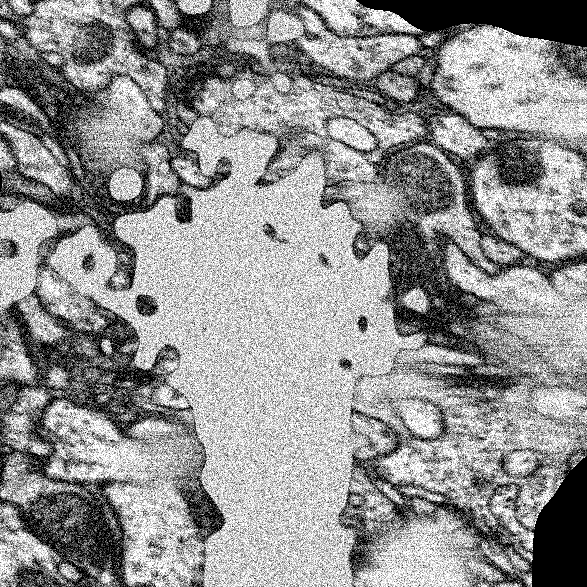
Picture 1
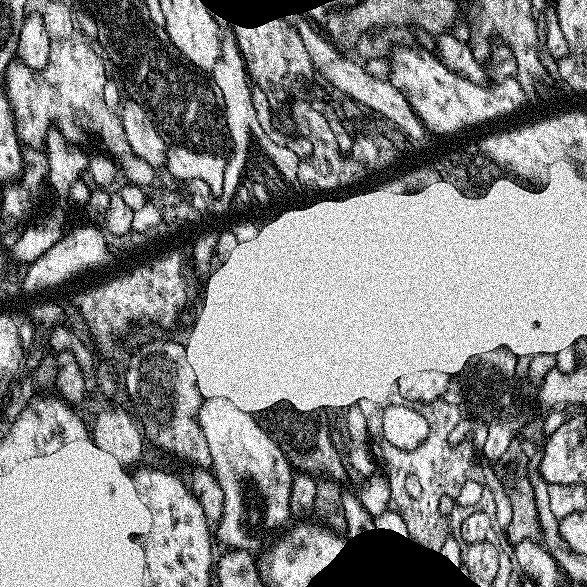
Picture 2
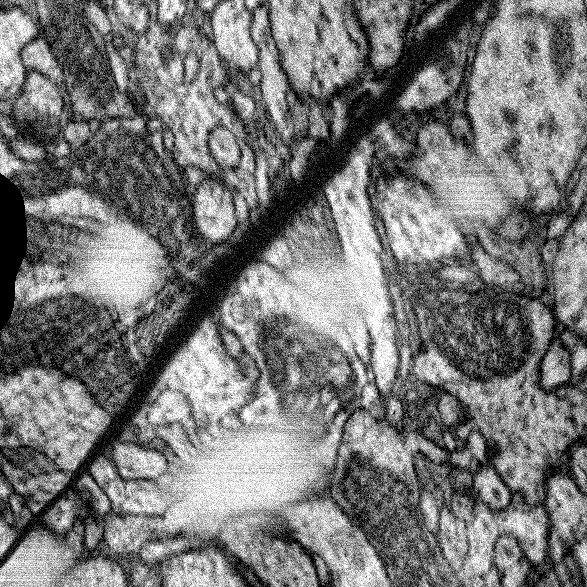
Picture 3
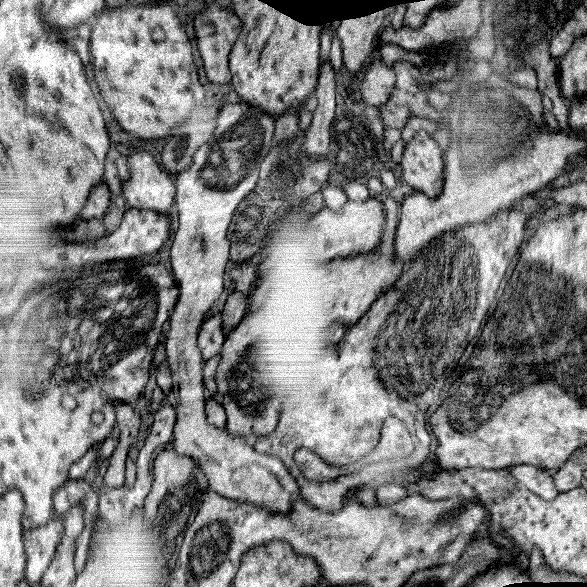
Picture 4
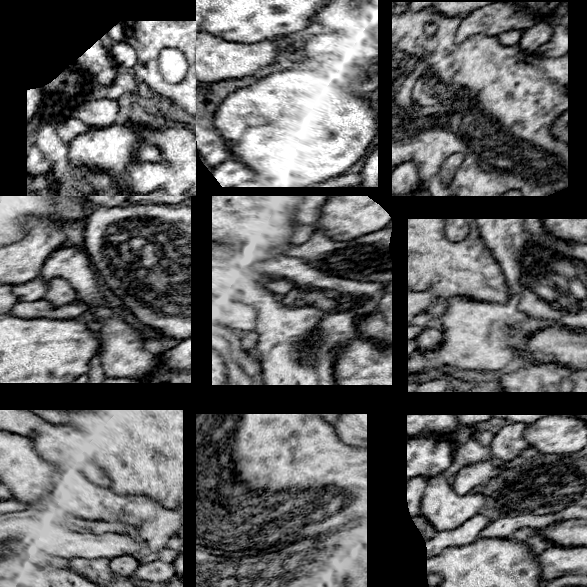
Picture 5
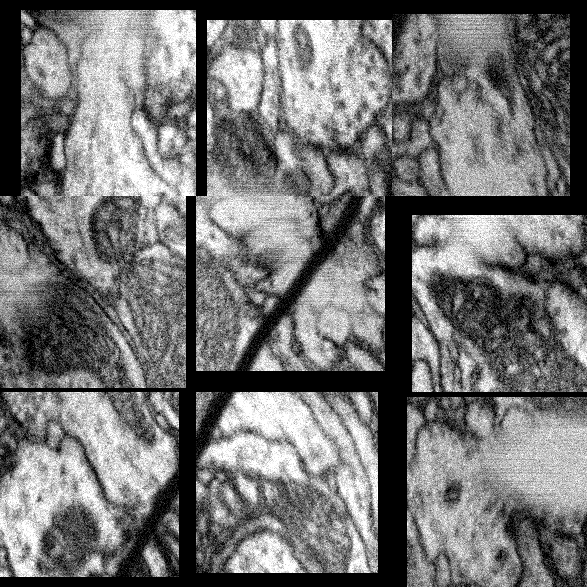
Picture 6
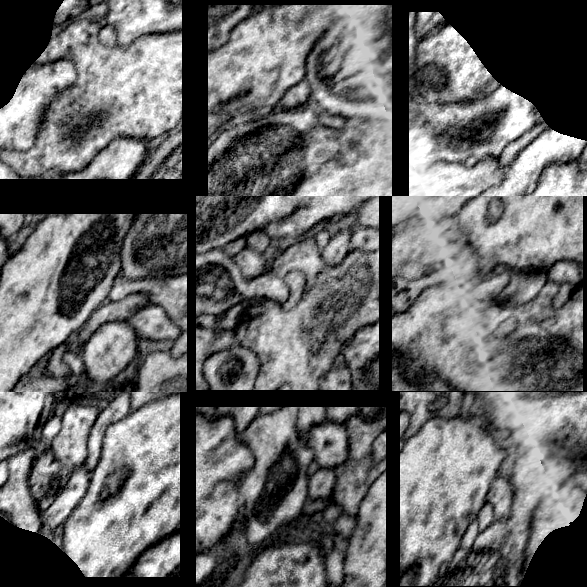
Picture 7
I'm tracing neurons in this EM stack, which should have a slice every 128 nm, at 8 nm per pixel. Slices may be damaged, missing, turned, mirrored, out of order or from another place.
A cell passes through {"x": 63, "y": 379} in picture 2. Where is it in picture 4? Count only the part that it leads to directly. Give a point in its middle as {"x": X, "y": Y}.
{"x": 99, "y": 199}

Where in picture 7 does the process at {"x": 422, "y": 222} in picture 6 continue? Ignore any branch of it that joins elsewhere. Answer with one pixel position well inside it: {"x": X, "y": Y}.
{"x": 336, "y": 384}

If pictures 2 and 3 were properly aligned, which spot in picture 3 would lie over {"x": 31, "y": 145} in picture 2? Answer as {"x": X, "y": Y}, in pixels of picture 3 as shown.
{"x": 528, "y": 488}

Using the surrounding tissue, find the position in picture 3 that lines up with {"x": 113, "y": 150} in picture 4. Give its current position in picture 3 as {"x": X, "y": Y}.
{"x": 456, "y": 129}

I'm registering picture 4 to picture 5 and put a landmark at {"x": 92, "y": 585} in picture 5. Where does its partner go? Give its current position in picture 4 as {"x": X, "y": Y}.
{"x": 223, "y": 277}

